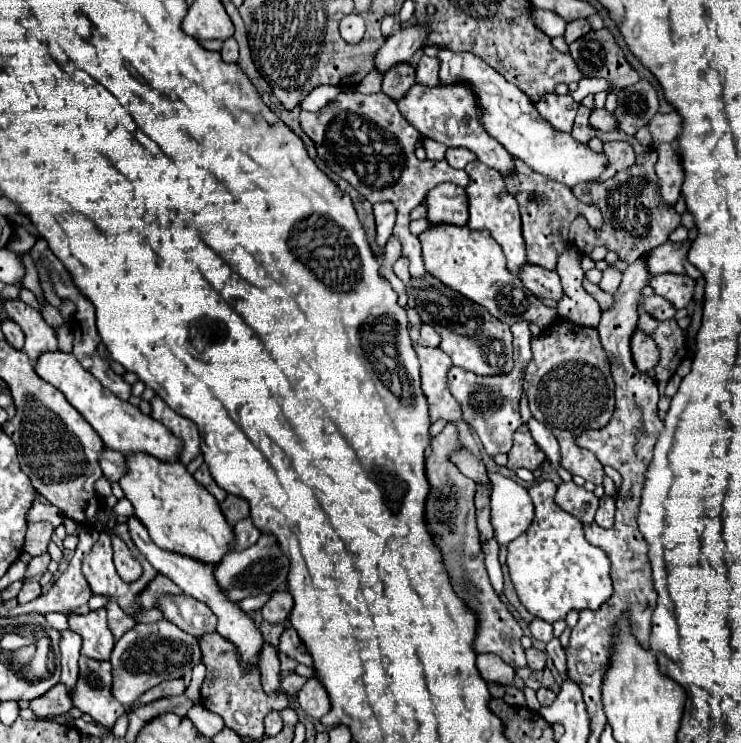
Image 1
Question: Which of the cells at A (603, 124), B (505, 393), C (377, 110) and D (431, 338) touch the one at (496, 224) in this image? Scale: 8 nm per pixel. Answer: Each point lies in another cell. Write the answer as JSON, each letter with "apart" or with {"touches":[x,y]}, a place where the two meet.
{"A":"apart","B":"apart","C":{"touches":[468,177]},"D":"apart"}

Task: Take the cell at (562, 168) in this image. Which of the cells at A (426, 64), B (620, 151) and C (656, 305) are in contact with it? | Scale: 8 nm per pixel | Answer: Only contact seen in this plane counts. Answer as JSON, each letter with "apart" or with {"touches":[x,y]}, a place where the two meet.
{"A":{"touches":[439,69]},"B":{"touches":[604,168]},"C":"apart"}

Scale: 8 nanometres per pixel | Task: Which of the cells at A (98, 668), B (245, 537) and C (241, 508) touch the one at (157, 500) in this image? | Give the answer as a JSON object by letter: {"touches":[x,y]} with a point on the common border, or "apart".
{"A":"apart","B":{"touches":[234,538]},"C":{"touches":[224,516]}}

